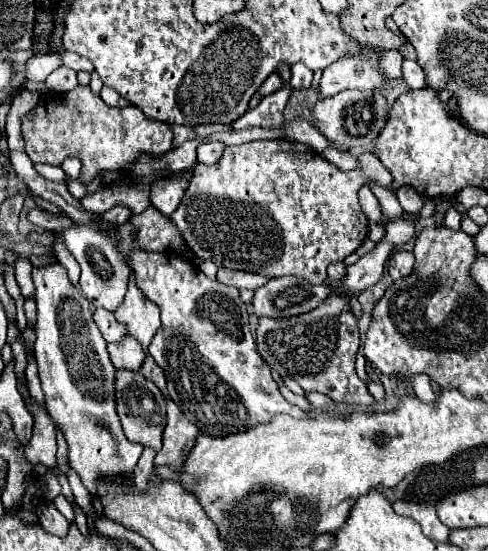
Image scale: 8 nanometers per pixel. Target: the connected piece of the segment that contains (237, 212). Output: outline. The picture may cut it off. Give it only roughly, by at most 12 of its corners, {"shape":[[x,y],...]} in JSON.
{"shape":[[283,139],[195,165],[173,211],[219,267],[323,283],[369,233],[341,171]]}

